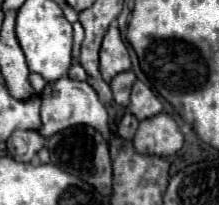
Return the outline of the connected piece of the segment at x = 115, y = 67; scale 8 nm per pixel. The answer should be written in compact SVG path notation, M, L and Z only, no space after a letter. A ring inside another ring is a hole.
M111 24L105 38L103 38L103 44L101 44L101 76L105 82L109 82L115 74L119 72L125 72L125 70L131 70L131 60L129 60L129 52L127 52L127 46L125 42L121 40L121 34L119 34L119 28L117 24Z

